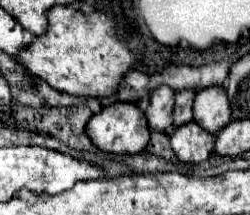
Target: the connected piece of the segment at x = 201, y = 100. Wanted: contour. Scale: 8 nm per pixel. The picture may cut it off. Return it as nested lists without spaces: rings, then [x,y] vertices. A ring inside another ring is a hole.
[[[210,86],[206,90],[198,90],[194,98],[194,122],[198,122],[204,130],[216,134],[230,120],[232,120],[230,102],[222,86]]]

